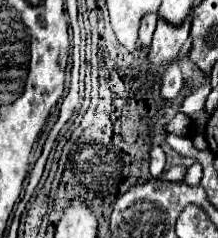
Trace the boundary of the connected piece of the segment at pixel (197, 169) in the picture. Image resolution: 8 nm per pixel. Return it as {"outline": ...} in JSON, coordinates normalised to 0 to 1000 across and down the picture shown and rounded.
{"outline":[[[899,681],[876,702],[858,710],[858,727],[835,765],[862,777],[913,777],[927,748],[927,697],[917,685]]]}

